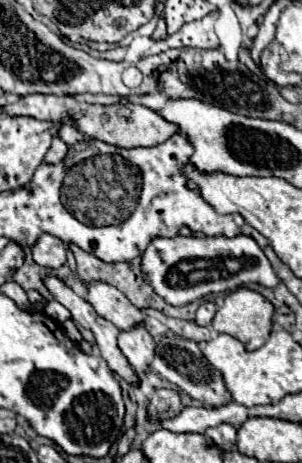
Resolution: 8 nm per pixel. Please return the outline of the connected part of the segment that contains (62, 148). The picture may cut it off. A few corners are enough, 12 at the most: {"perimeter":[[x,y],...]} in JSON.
{"perimeter":[[59,137],[51,141],[45,163],[65,159],[69,147]]}

